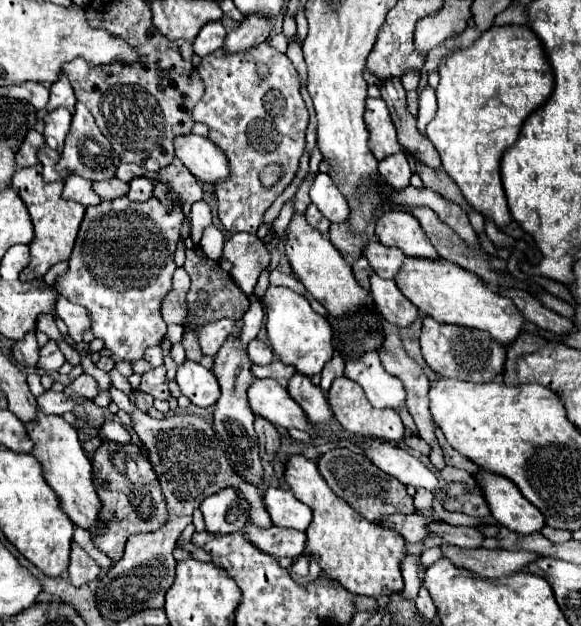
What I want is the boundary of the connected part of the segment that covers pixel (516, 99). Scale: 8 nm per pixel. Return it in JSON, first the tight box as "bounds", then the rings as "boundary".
{"bounds":[427,25,553,229],"boundary":[[[503,25],[487,29],[471,47],[455,51],[439,67],[439,87],[437,87],[437,115],[427,125],[427,137],[439,151],[443,169],[457,183],[465,201],[483,217],[491,219],[499,229],[511,223],[507,209],[505,191],[499,175],[501,155],[517,139],[519,129],[529,113],[541,107],[553,91],[553,69],[541,41],[527,29],[527,25]]]}

